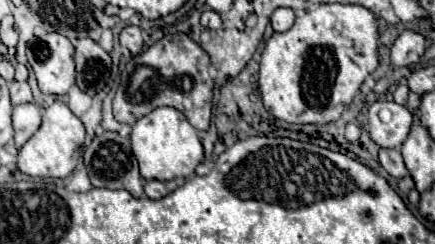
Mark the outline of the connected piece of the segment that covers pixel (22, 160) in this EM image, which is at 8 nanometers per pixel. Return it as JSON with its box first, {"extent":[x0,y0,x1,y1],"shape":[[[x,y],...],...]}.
{"extent":[17,100,85,178],"shape":[[[57,100],[49,108],[45,108],[41,128],[19,150],[17,166],[21,172],[25,172],[33,178],[65,178],[77,166],[83,140],[85,140],[83,122],[69,110],[69,106],[65,102]]]}

